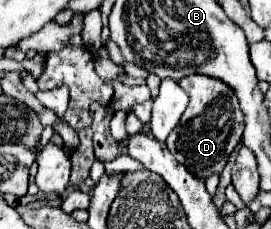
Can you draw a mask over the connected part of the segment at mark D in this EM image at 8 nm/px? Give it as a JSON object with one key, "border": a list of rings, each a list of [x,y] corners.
{"border":[[[188,75],[178,81],[178,85],[188,93],[190,103],[176,125],[176,129],[168,135],[166,145],[168,151],[184,163],[184,167],[198,179],[208,179],[214,173],[222,173],[228,163],[230,153],[242,141],[244,115],[238,107],[238,99],[228,85],[216,81],[206,75]]]}

